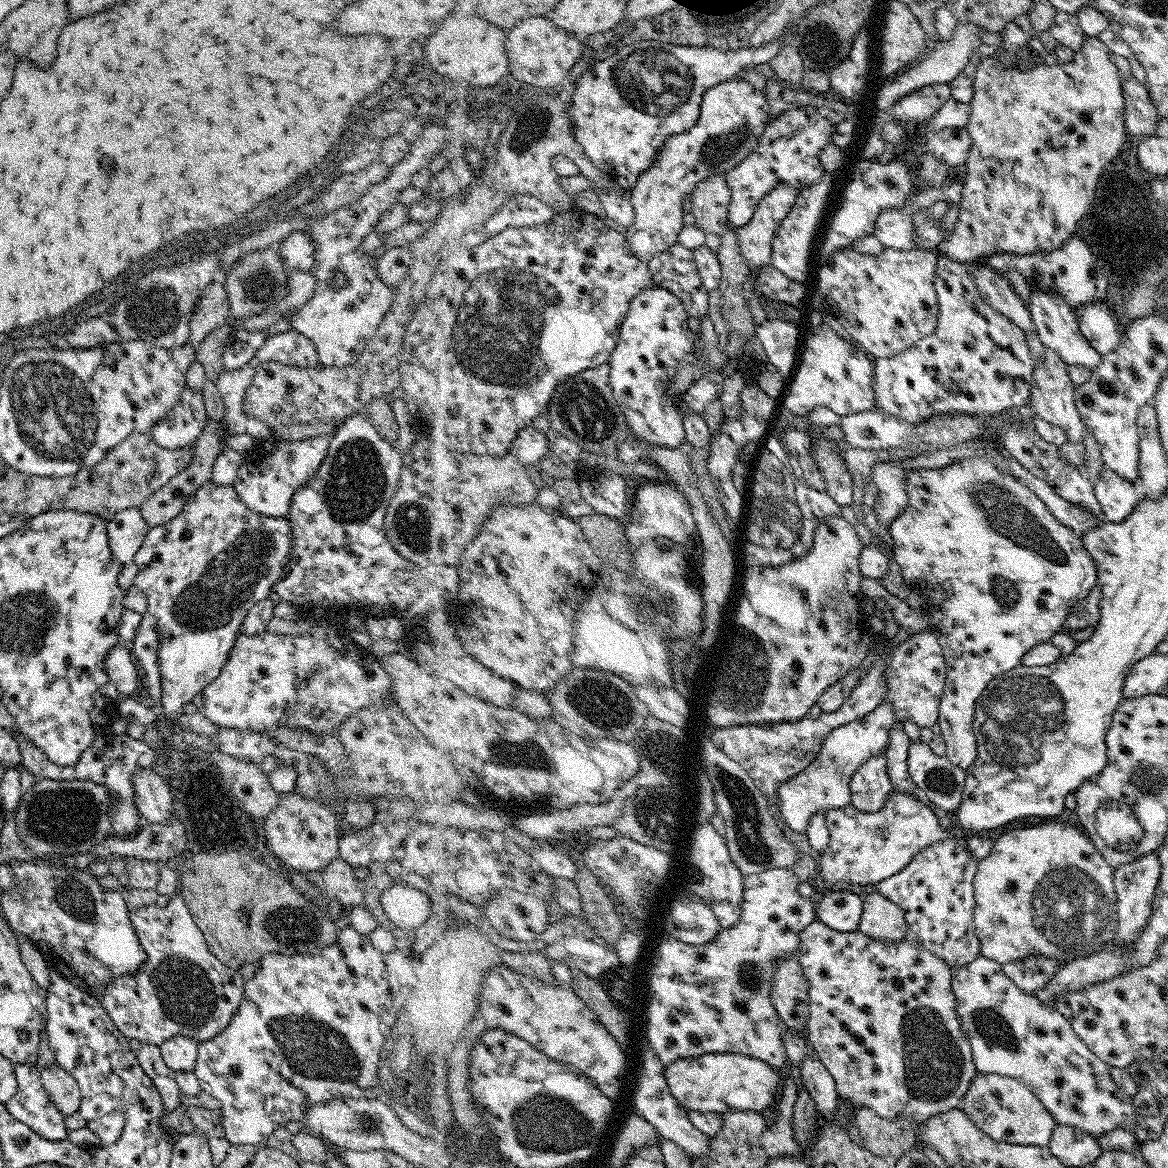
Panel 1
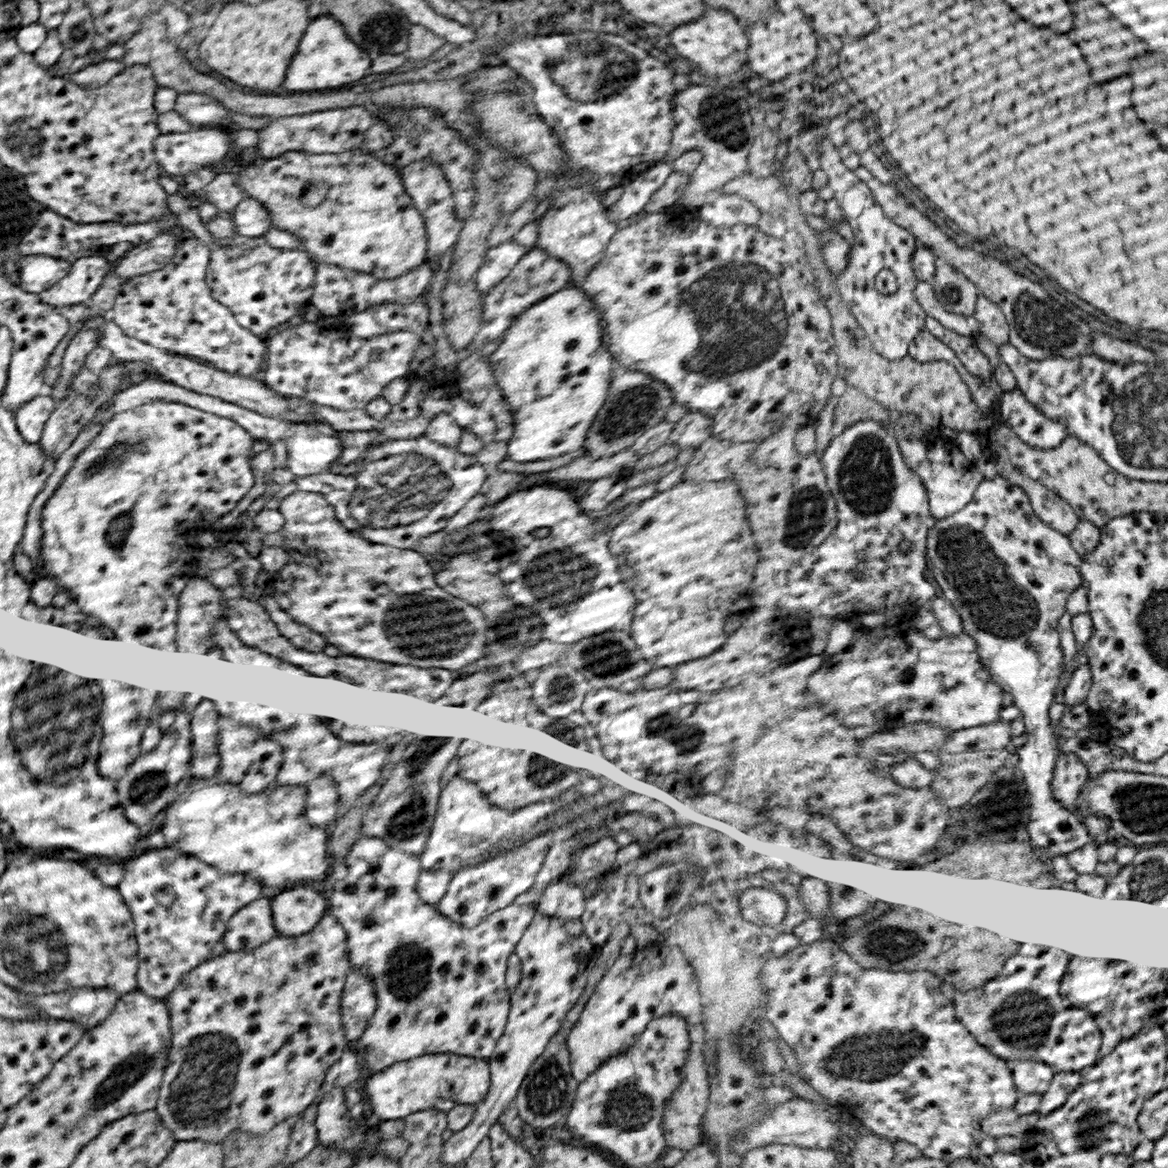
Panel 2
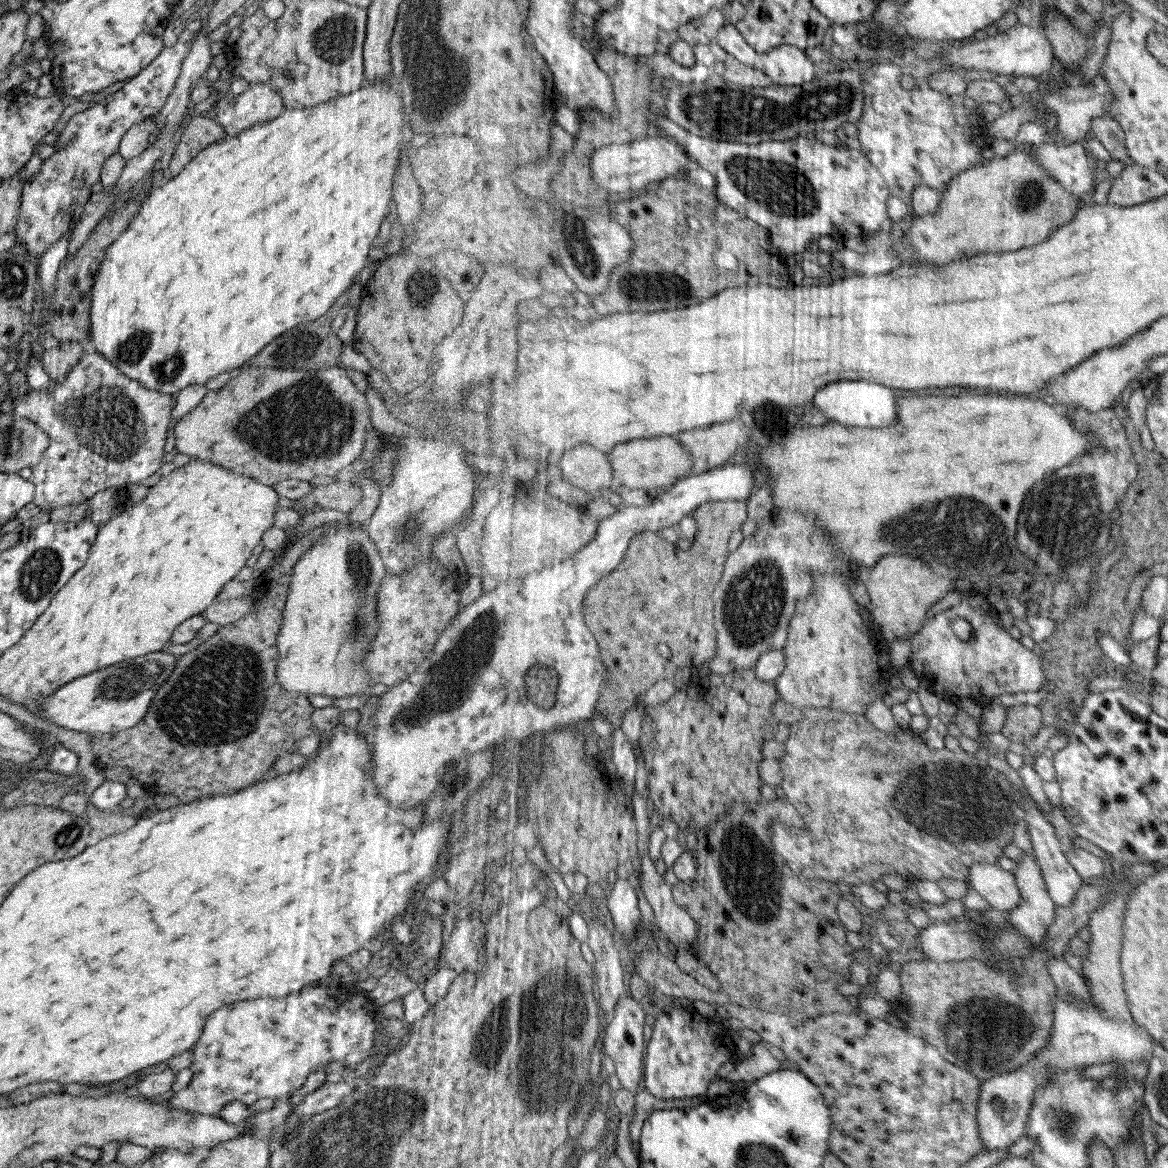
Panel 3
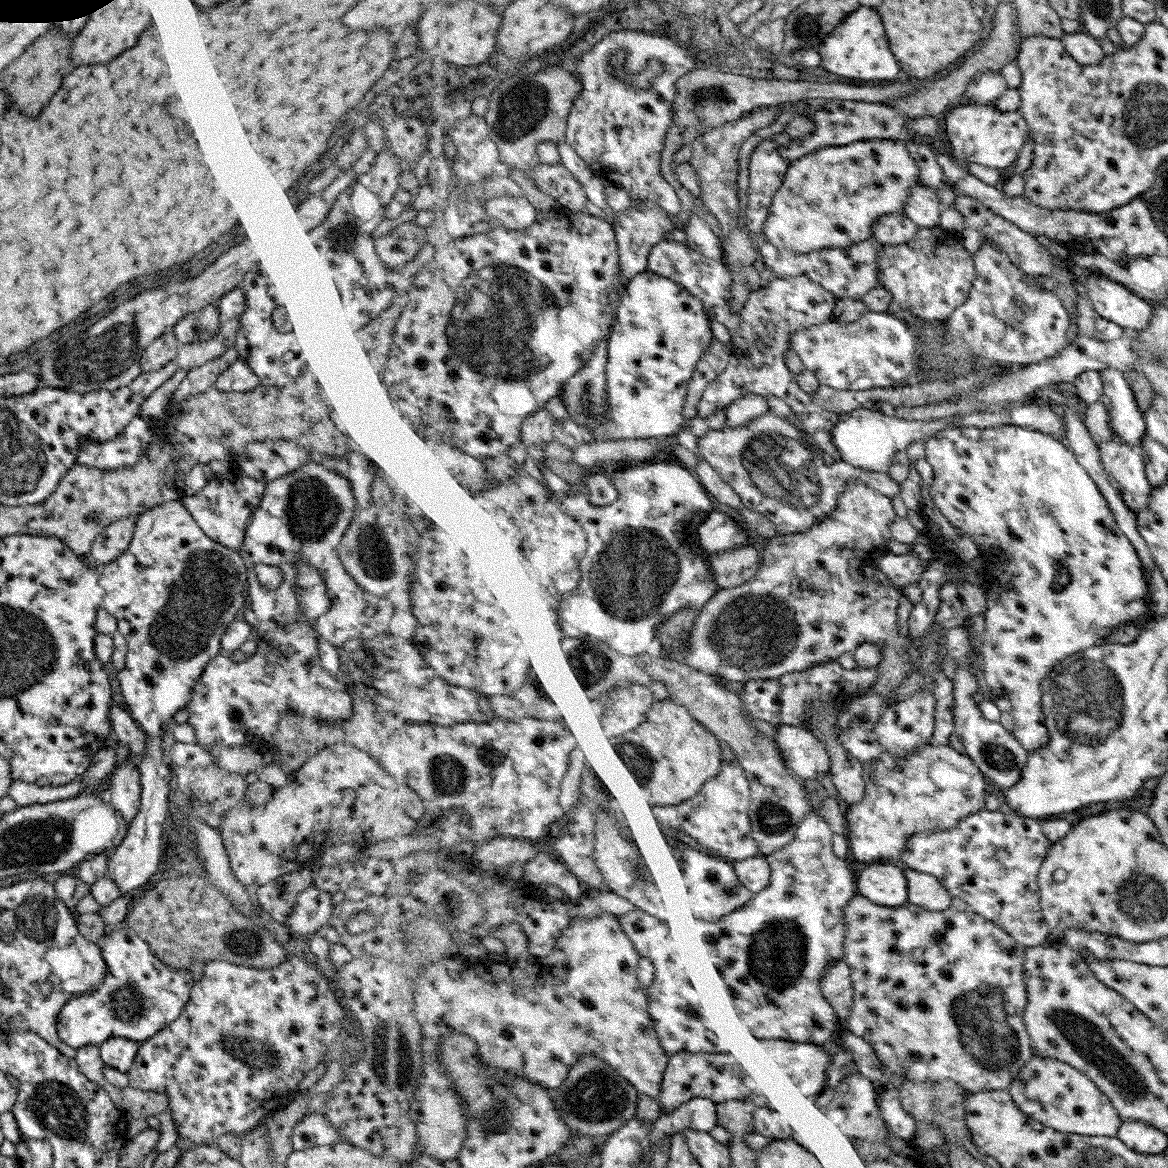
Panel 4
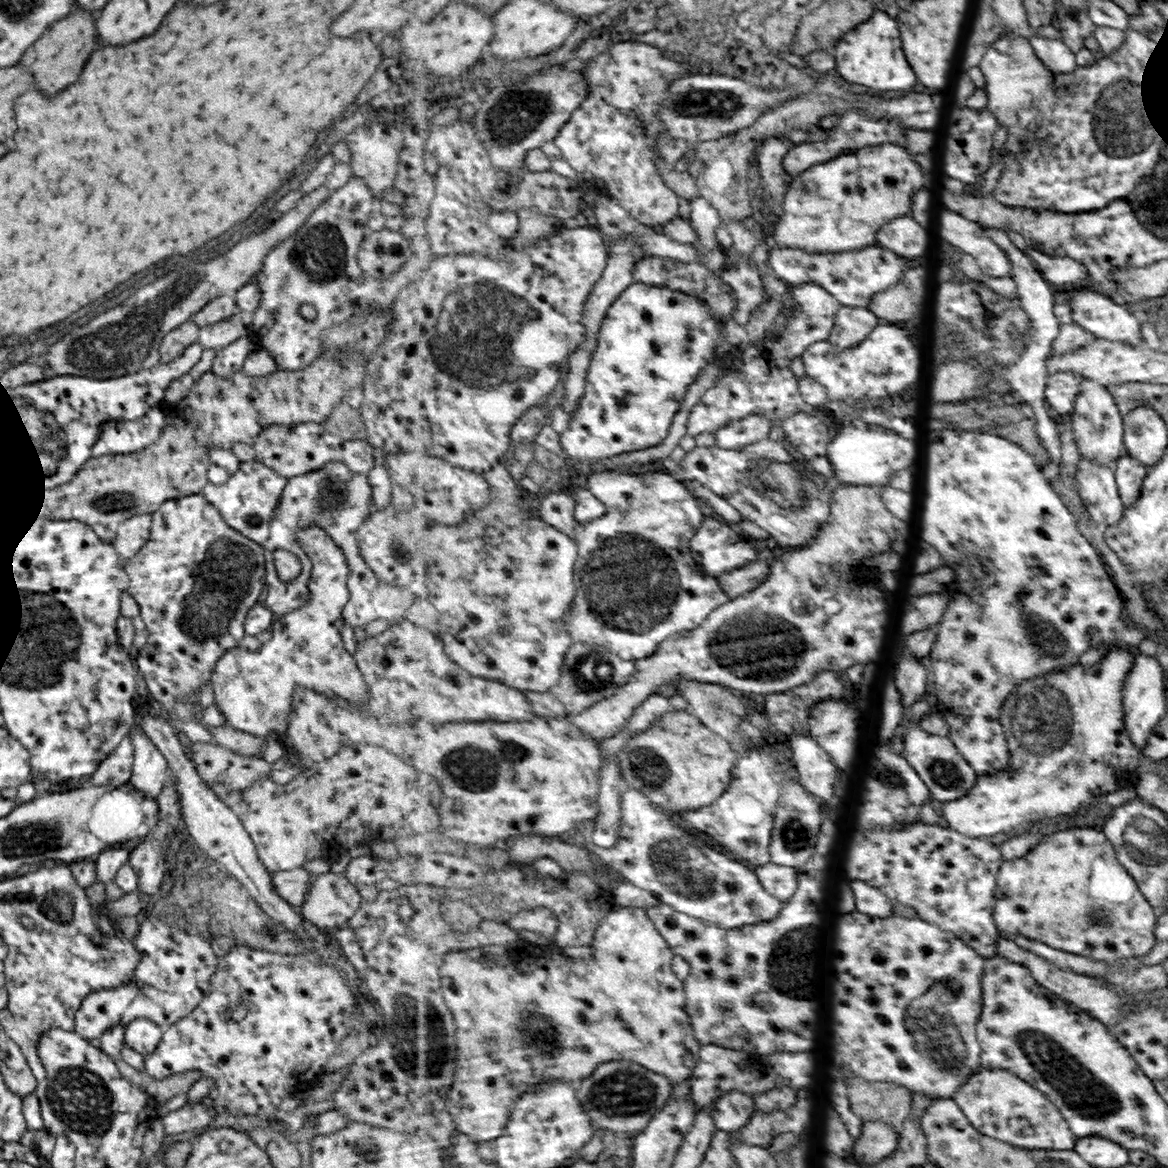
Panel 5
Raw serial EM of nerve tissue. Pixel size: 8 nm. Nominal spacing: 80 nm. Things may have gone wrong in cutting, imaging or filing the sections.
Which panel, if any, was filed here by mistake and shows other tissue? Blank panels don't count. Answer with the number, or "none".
3

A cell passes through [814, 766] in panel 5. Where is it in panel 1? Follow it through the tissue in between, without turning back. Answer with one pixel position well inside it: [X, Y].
[825, 786]

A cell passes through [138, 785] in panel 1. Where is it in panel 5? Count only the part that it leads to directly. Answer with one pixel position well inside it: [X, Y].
[148, 773]

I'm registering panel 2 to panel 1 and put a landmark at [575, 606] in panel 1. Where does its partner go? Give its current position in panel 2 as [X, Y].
[634, 584]

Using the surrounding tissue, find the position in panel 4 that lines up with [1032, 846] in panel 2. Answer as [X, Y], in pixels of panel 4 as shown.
[156, 878]

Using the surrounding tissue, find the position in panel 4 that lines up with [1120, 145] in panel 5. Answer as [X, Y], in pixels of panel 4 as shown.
[1145, 140]

